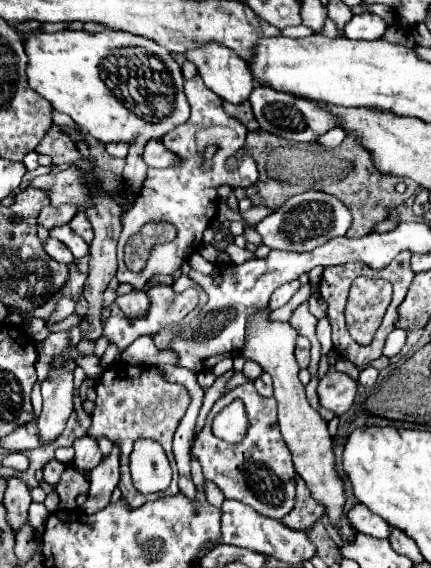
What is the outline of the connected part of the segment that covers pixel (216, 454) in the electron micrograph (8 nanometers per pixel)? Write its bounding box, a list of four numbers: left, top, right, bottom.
[192,384,294,518]

